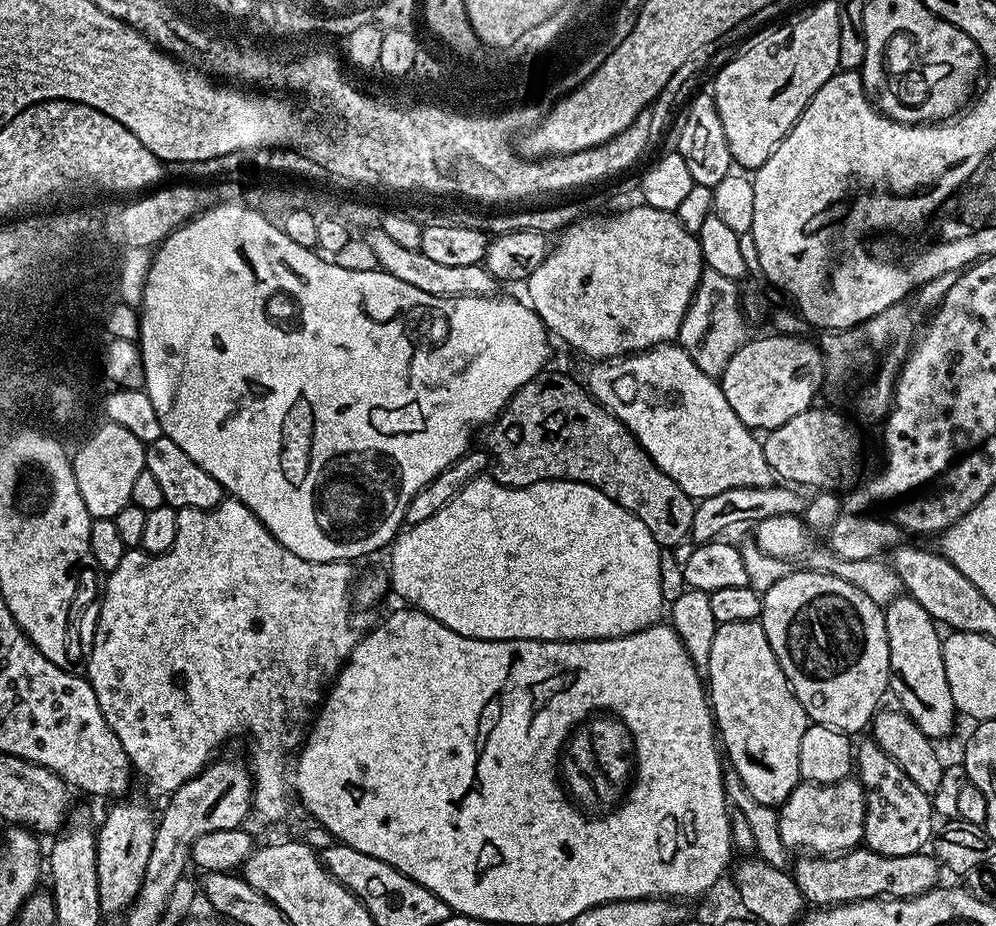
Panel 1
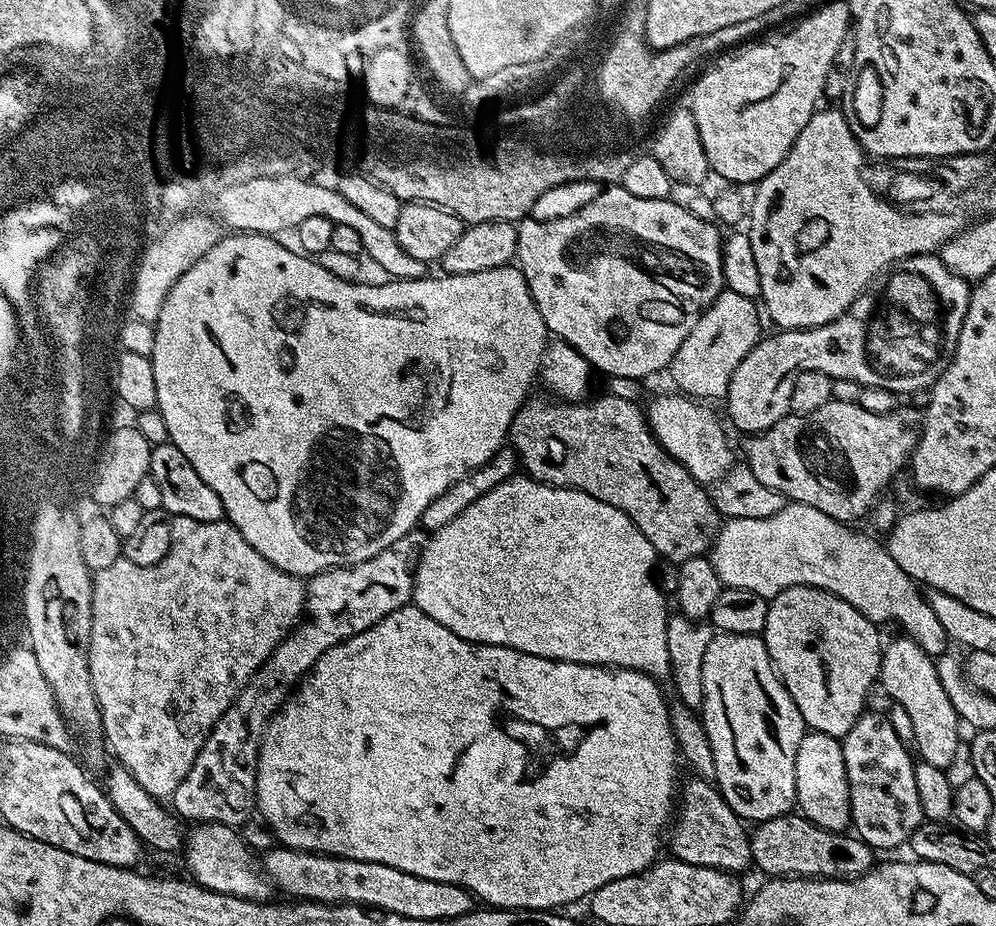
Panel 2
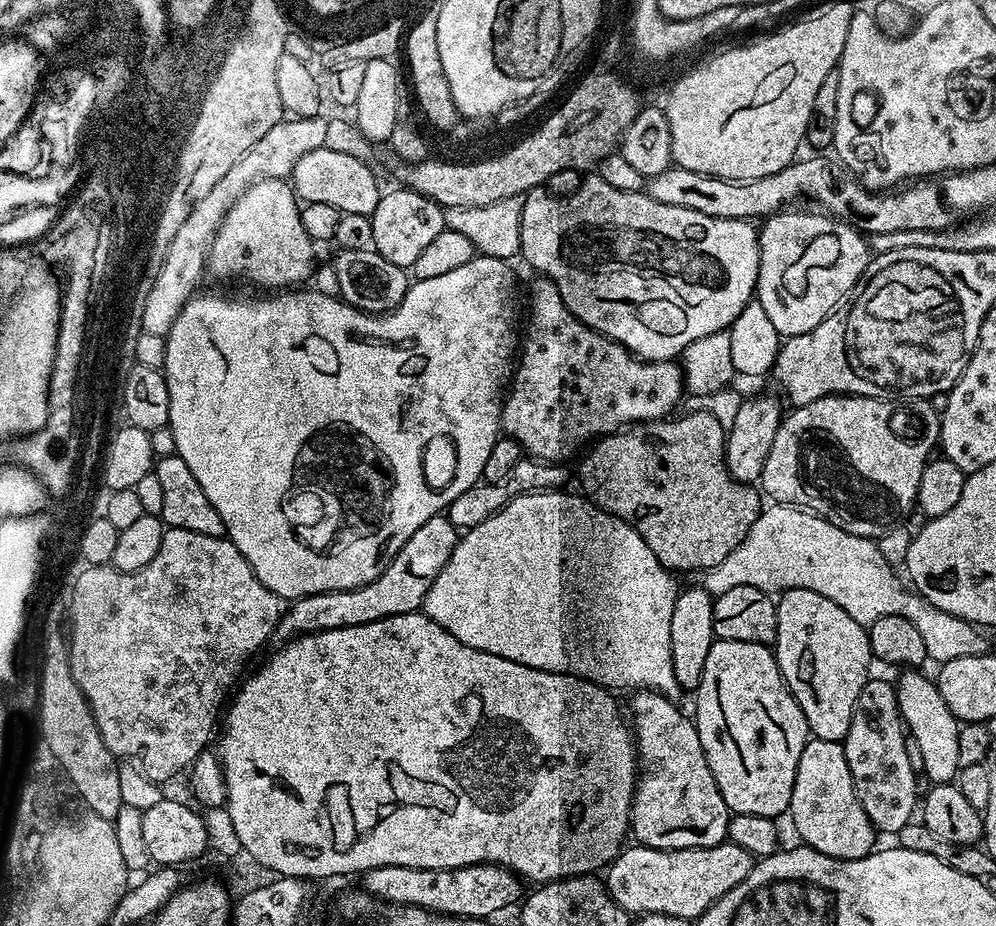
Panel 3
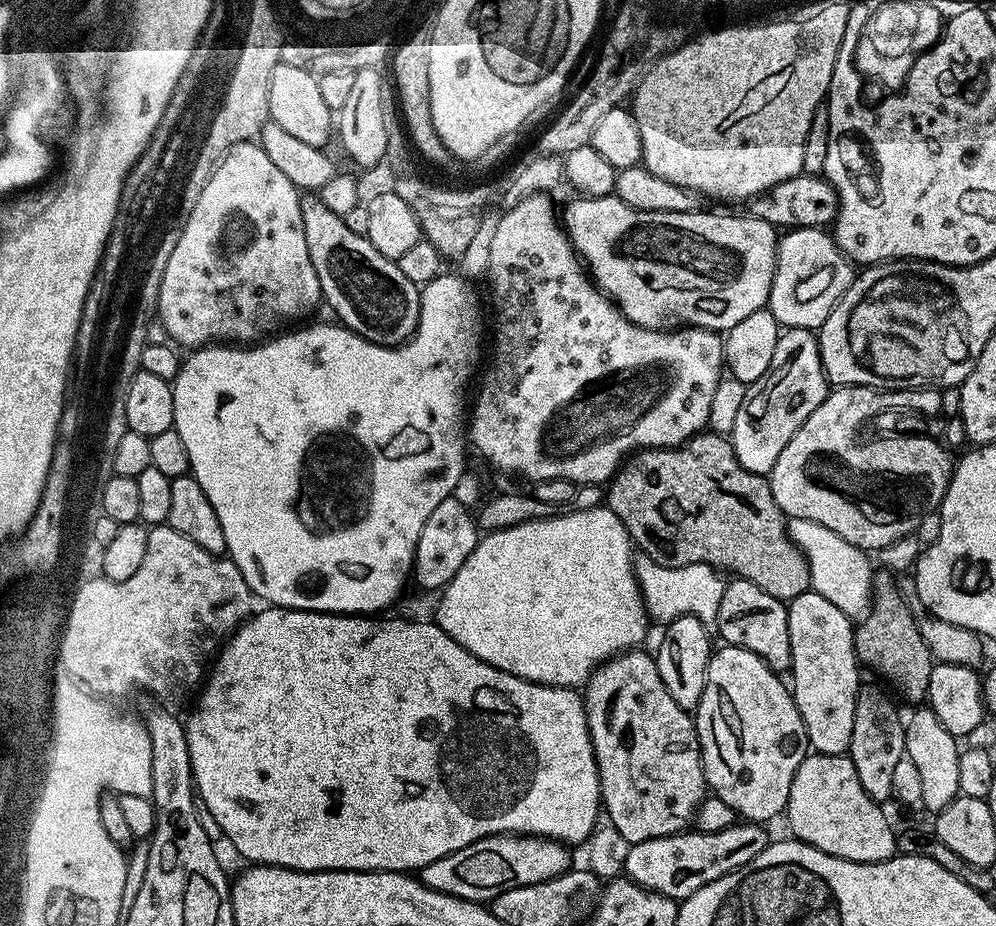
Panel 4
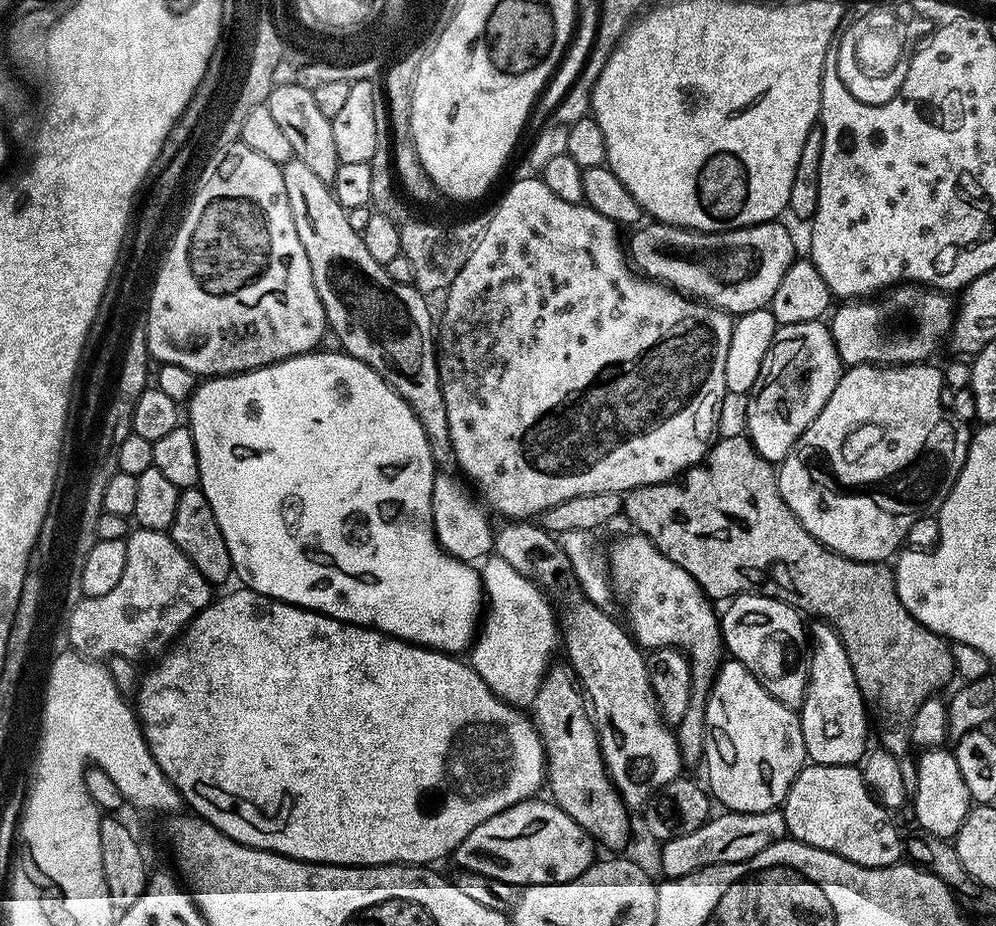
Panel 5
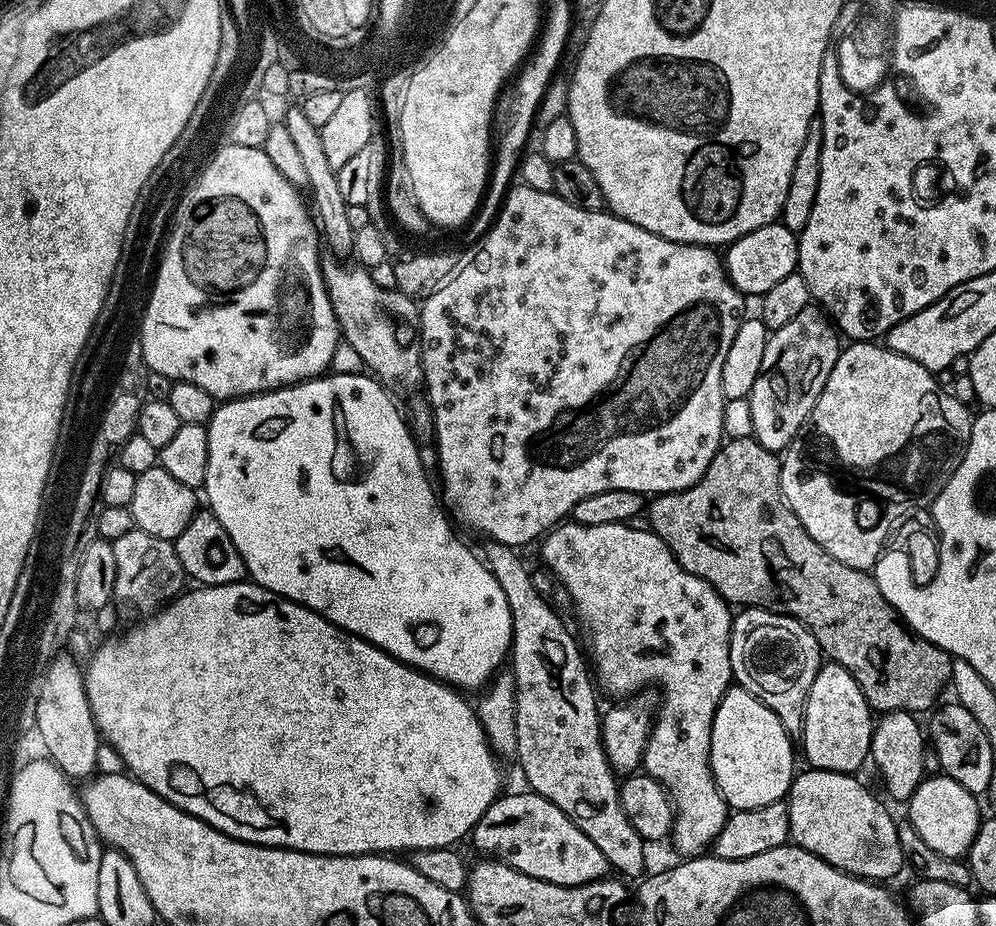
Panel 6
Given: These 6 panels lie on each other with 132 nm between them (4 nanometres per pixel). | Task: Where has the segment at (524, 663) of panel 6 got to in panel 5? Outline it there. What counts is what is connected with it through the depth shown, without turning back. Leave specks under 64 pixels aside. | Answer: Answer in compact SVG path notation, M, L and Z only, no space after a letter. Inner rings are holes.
M556 662L544 673L544 680L531 702L530 715L544 744L546 788L552 791L551 799L578 826L585 828L593 841L608 848L622 847L628 840L630 812L604 768L592 714L571 664Z

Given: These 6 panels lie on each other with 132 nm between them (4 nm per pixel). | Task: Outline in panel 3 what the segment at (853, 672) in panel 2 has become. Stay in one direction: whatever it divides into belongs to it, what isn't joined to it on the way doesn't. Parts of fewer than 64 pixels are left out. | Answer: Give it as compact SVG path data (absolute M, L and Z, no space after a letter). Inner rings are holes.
M805 588L787 589L779 597L776 613L778 630L774 658L780 667L780 675L796 700L796 707L802 710L807 731L817 740L843 741L850 730L851 716L855 712L858 694L870 677L868 667L874 664L865 625L854 622L854 618L850 618L850 614L842 610L842 606L830 602L830 598L822 598L822 594Z

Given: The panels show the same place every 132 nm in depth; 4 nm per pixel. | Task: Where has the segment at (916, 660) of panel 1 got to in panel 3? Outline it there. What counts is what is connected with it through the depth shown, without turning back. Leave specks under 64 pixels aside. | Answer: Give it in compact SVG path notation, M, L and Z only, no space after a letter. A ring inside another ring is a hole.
M904 670L899 674L900 681L895 681L897 704L903 723L910 737L918 742L923 755L923 775L929 776L932 784L947 784L955 781L961 767L958 756L958 738L962 727L961 721L946 706L942 694L938 690L935 679L931 675L923 676L920 670Z

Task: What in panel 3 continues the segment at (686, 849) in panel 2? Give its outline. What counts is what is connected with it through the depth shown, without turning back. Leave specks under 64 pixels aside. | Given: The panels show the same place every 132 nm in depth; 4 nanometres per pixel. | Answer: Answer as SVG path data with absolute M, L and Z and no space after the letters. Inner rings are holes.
M636 690L632 696L632 720L630 716L630 728L634 733L634 743L636 745L636 759L638 761L638 775L636 777L636 792L632 796L632 815L630 817L630 836L637 845L645 848L661 848L662 850L686 850L687 848L705 848L706 846L718 846L725 843L728 838L728 818L730 809L726 806L724 796L718 790L718 782L706 762L706 754L702 750L700 741L700 731L696 729L695 723L688 720L680 713L680 704L674 700L668 700L662 694L649 692L647 690Z

